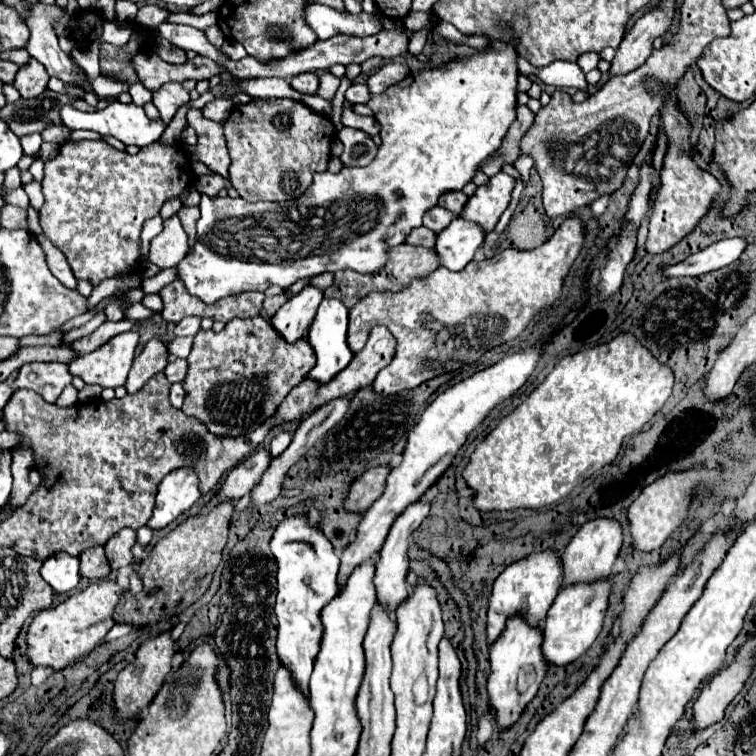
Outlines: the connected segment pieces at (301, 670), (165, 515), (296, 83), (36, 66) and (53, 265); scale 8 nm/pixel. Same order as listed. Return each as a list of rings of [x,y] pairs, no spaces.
[[[306,515],[284,519],[272,541],[270,549],[278,561],[278,595],[276,595],[276,617],[278,617],[278,657],[280,663],[290,671],[296,689],[308,697],[308,681],[316,655],[322,641],[322,609],[336,595],[336,575],[340,559],[334,553],[332,543],[324,537],[318,527],[308,525]]]
[[[174,469],[158,485],[154,513],[148,521],[150,529],[162,529],[180,513],[188,511],[200,497],[198,477],[192,469]]]
[[[300,73],[300,75],[296,75],[296,77],[292,77],[292,83],[290,83],[296,91],[300,91],[300,93],[308,93],[308,95],[312,95],[312,93],[316,93],[316,89],[318,89],[318,75],[316,73]]]
[[[30,59],[30,63],[26,67],[22,67],[16,75],[16,81],[12,83],[22,99],[32,99],[32,97],[38,97],[46,85],[48,85],[48,73],[44,73],[44,65],[40,65],[36,59]]]
[[[44,233],[38,237],[38,243],[42,245],[42,249],[44,249],[44,253],[46,253],[46,263],[48,263],[50,271],[52,271],[52,275],[54,275],[64,287],[76,289],[76,283],[78,283],[78,281],[76,281],[76,277],[72,275],[72,271],[68,269],[66,257],[50,243],[48,237],[44,237]]]

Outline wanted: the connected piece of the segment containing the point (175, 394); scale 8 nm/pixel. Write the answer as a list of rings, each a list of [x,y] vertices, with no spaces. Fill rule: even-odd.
[[[174,383],[172,389],[170,389],[170,403],[172,403],[172,407],[180,409],[182,403],[184,403],[184,397],[186,397],[186,391],[184,391],[182,383]]]

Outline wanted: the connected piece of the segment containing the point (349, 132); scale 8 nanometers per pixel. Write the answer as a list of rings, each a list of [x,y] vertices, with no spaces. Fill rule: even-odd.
[[[344,127],[338,133],[338,139],[344,143],[344,151],[340,155],[340,161],[344,167],[364,167],[368,165],[376,155],[376,145],[370,135],[358,129]]]

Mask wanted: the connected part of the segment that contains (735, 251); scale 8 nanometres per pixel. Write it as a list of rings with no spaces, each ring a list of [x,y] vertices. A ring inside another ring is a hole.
[[[742,237],[722,239],[702,251],[690,255],[688,259],[684,259],[672,267],[666,267],[664,277],[684,277],[684,275],[696,277],[696,275],[704,275],[704,273],[722,269],[722,267],[734,263],[742,255],[744,249],[746,249],[746,239],[742,239]]]

